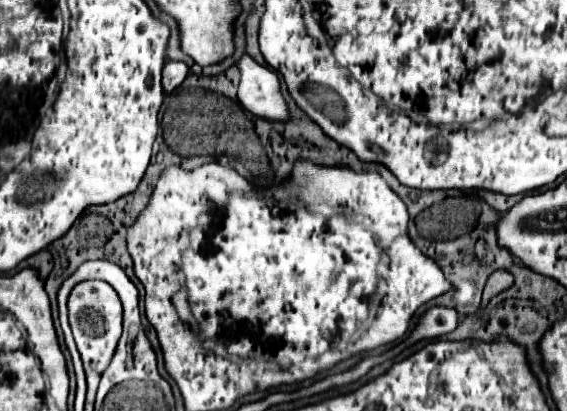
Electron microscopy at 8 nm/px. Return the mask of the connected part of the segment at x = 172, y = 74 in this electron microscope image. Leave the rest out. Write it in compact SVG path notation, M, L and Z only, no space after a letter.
M169 60L163 68L163 88L165 88L165 92L173 92L185 80L187 72L189 72L189 68L183 62Z

